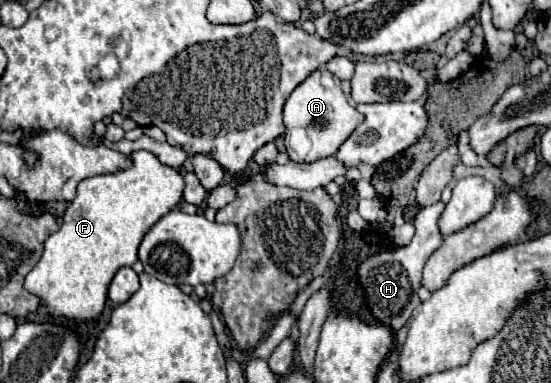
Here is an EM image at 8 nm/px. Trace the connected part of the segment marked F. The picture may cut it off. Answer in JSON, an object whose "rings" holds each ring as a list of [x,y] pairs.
{"rings":[[[144,149],[130,153],[128,159],[132,161],[128,169],[88,177],[78,183],[76,197],[66,209],[60,229],[46,239],[42,259],[26,275],[24,287],[34,295],[38,295],[52,315],[62,315],[66,319],[82,319],[82,321],[90,321],[98,317],[104,309],[106,291],[114,273],[120,267],[132,265],[138,261],[138,247],[144,235],[148,233],[148,229],[152,229],[152,225],[156,225],[160,217],[176,209],[182,201],[184,177],[180,175],[178,169],[160,163],[154,153]]]}

